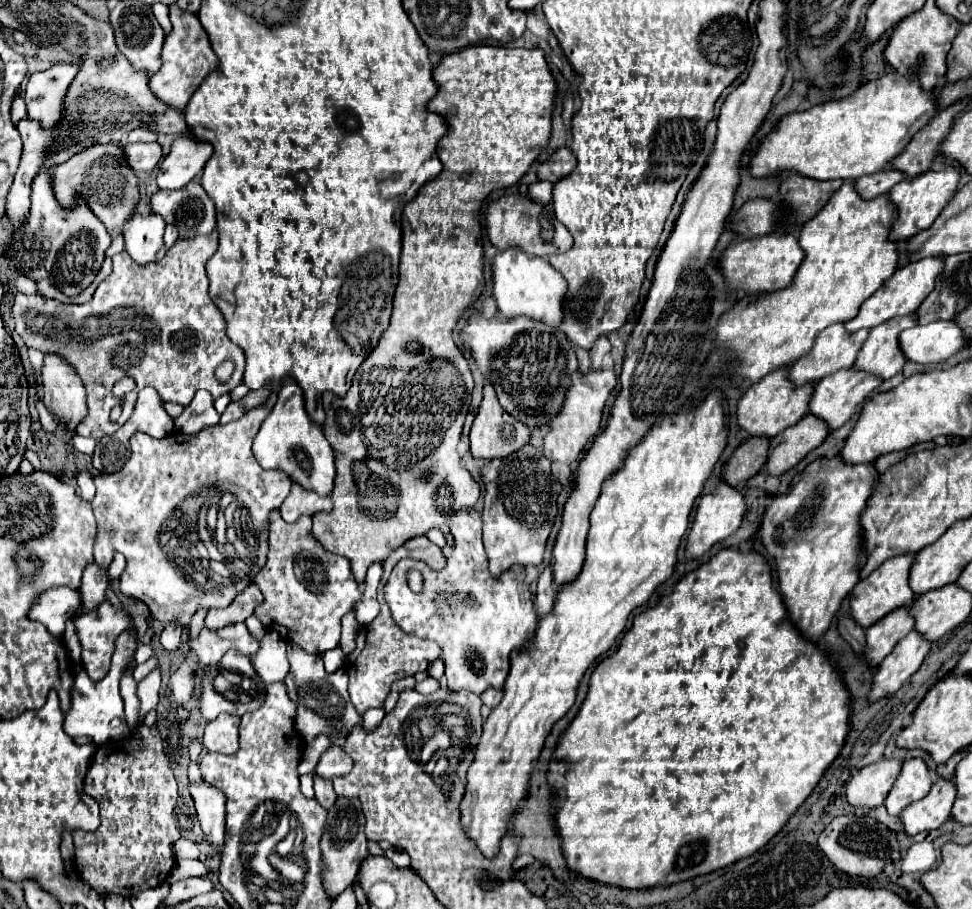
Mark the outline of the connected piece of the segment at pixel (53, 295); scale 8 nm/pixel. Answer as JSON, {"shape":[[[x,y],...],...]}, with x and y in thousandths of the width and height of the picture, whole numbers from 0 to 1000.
{"shape":[[[40,307],[40,309],[36,309],[36,311],[38,311],[40,325],[44,325],[44,327],[48,327],[48,329],[59,329],[59,331],[65,331],[65,333],[73,333],[73,331],[75,331],[73,327],[67,327],[67,325],[63,322],[63,318],[57,316],[50,307]]]}

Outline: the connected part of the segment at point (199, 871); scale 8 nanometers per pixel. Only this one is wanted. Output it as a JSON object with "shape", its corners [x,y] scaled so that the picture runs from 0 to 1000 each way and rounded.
{"shape":[[[182,945],[178,958],[172,965],[172,971],[176,974],[190,965],[205,965],[205,963],[211,963],[211,952],[205,945]]]}

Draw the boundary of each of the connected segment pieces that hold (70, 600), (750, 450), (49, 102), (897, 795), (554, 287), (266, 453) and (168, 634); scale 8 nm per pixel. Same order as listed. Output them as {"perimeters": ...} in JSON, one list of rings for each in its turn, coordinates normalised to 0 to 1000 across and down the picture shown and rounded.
{"perimeters":[[[[52,646],[34,661],[30,681],[42,683],[57,703],[63,703],[67,696],[67,683],[81,668],[81,659],[83,655],[71,646]]],[[[787,481],[766,483],[756,494],[752,505],[746,509],[744,529],[754,536],[771,529],[775,523],[779,523],[785,516],[789,496],[791,496],[791,483],[787,483]]],[[[55,72],[50,78],[34,80],[24,105],[30,129],[40,129],[44,140],[55,140],[63,131],[63,111],[77,83],[79,72]]],[[[948,835],[931,837],[923,859],[919,861],[919,866],[910,879],[913,894],[925,897],[935,883],[950,879],[956,872],[956,868],[958,868],[958,859],[956,859],[954,842]]],[[[532,272],[513,276],[507,285],[507,327],[513,344],[520,349],[548,349],[563,358],[577,358],[577,331],[581,325],[581,307],[561,283],[544,281]]],[[[291,419],[291,426],[285,435],[285,443],[279,454],[273,459],[264,481],[262,481],[262,505],[271,516],[287,516],[297,520],[301,529],[312,534],[318,540],[328,545],[341,545],[345,529],[345,509],[343,494],[338,485],[334,485],[330,468],[318,461],[312,443],[312,428],[303,424],[303,419]]],[[[172,688],[166,696],[166,710],[170,714],[182,714],[186,707],[186,696],[188,696],[186,688]]]]}

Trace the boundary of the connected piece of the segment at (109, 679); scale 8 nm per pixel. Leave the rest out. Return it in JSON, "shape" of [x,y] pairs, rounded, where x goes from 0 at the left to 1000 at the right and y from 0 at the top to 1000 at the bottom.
{"shape":[[[129,694],[122,701],[114,738],[100,754],[96,754],[96,749],[92,749],[92,745],[87,743],[85,736],[79,740],[77,751],[75,751],[75,762],[73,762],[73,776],[71,776],[71,782],[67,784],[67,793],[65,793],[65,802],[71,811],[90,809],[96,813],[98,820],[106,820],[108,815],[118,815],[118,813],[133,809],[133,800],[129,795],[129,784],[127,784],[127,771],[122,765],[122,747],[129,740],[131,729],[135,727],[135,723],[139,718],[139,707],[141,707],[139,694]]]}

